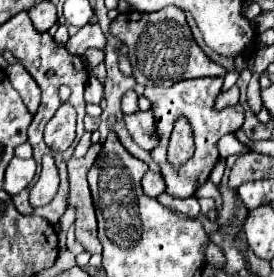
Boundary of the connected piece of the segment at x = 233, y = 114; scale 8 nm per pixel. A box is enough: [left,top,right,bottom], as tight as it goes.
[144,77,244,199]

